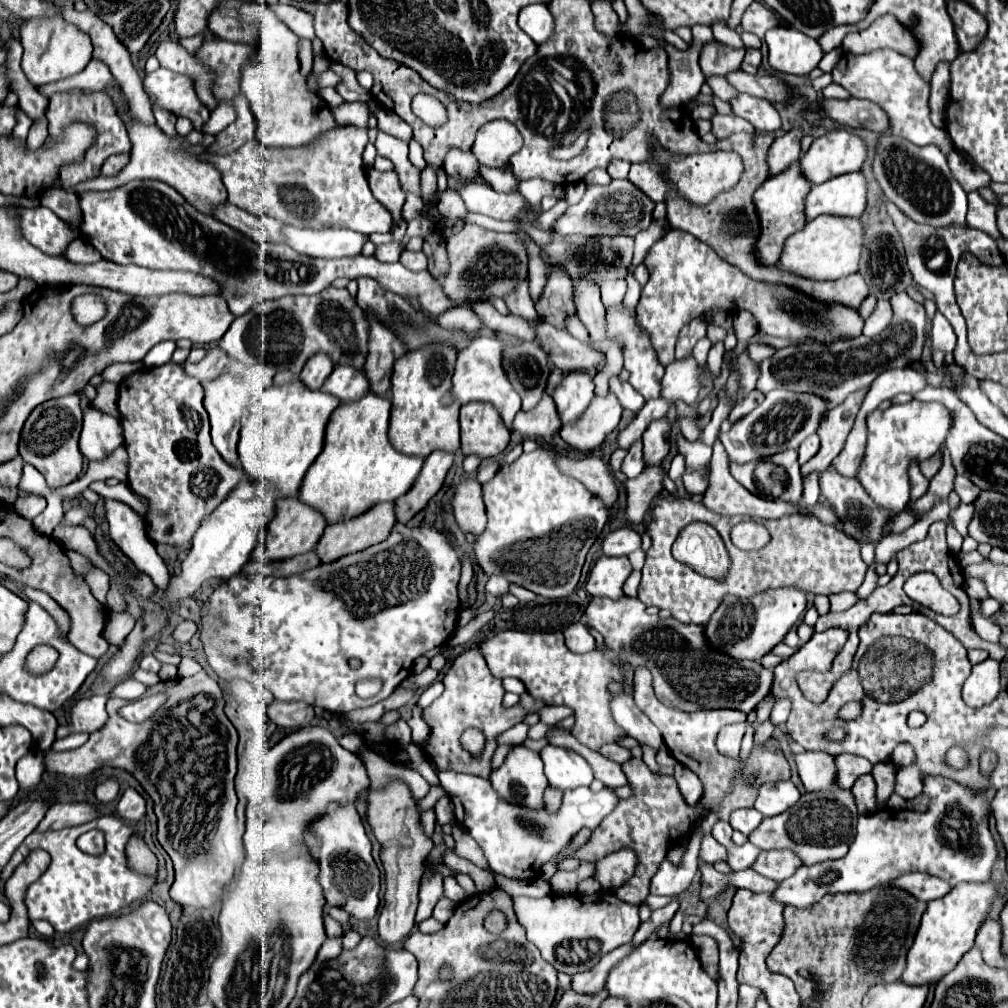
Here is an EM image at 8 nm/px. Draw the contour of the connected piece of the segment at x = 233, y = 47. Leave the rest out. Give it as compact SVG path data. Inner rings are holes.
M221 38L205 42L197 52L197 58L217 74L217 82L213 86L217 98L233 98L239 92L241 68L251 56L253 48L249 44L235 44Z

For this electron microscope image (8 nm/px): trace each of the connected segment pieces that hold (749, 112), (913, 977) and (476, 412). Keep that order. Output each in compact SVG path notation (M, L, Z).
M739 94L735 100L731 100L731 106L733 106L733 114L749 120L755 132L775 132L781 128L779 114L773 108L773 104L767 100L749 94Z
M995 880L987 882L965 882L957 884L947 896L937 898L927 904L927 910L923 914L921 926L917 930L913 948L907 954L907 968L903 972L903 982L907 984L931 984L943 978L947 972L951 972L961 956L971 950L973 940L985 918L989 916L989 910L997 898L997 884Z
M469 402L461 406L461 450L463 454L477 454L491 458L501 454L509 444L509 430L505 428L493 404Z

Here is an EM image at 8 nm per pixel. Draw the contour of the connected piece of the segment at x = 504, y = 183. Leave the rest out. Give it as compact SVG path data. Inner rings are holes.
M479 164L479 172L481 172L481 178L485 182L489 182L497 192L515 192L517 190L517 182L519 180L513 176L509 166L489 168L489 166Z

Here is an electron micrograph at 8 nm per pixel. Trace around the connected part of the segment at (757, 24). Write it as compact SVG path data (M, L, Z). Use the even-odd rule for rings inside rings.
M753 2L745 14L743 14L743 20L741 20L741 26L745 32L751 32L755 34L757 38L765 38L765 32L779 26L779 18L763 4L759 2Z

